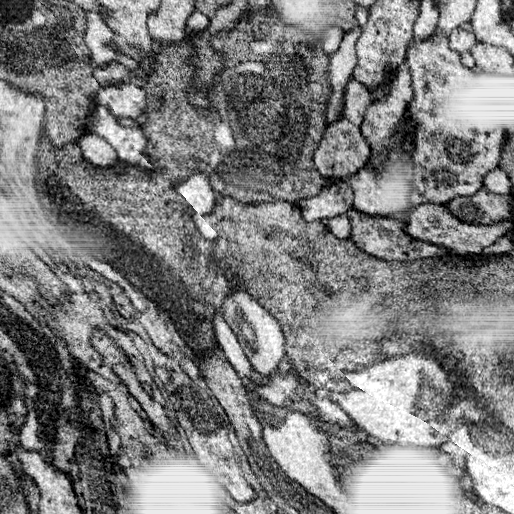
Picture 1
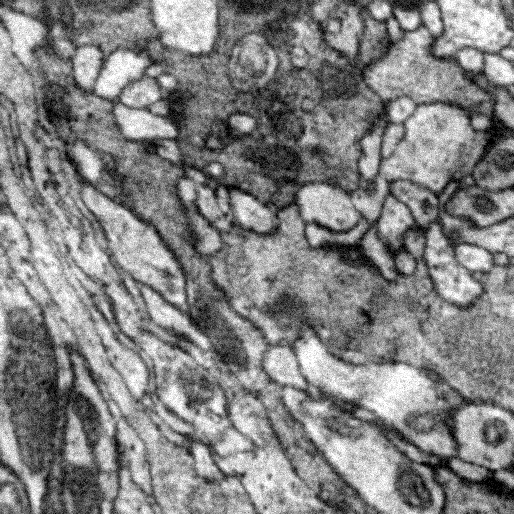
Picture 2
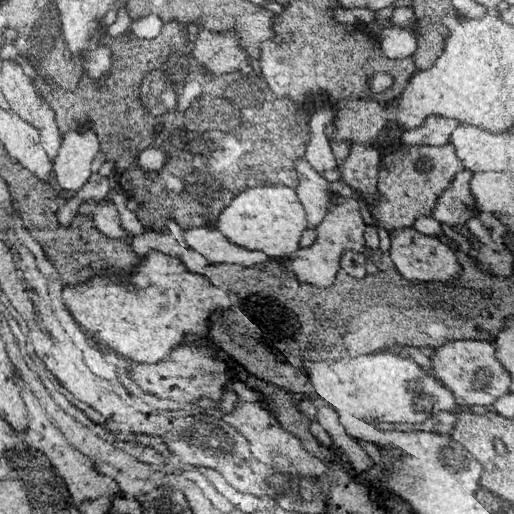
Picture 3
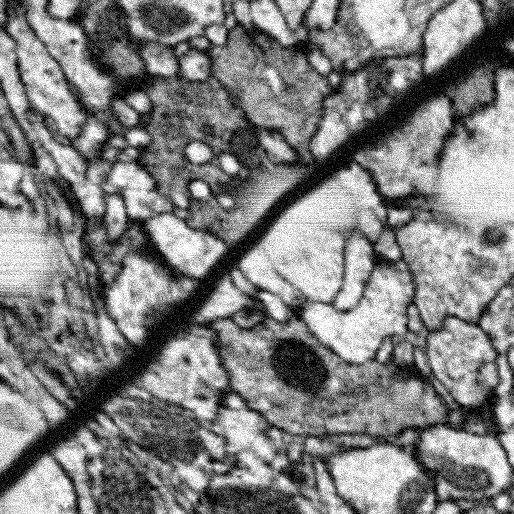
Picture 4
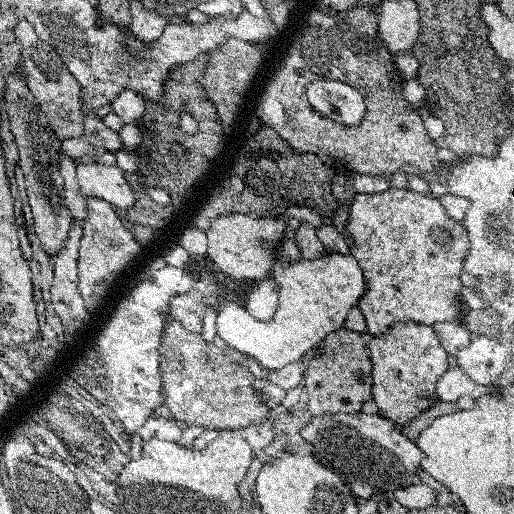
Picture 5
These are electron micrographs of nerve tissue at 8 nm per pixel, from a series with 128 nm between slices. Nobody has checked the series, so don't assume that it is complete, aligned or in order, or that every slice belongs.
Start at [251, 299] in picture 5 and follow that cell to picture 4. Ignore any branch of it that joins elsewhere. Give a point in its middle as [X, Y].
[359, 260]

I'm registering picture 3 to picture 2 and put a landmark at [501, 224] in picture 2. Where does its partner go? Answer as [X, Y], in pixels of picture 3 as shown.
[441, 183]

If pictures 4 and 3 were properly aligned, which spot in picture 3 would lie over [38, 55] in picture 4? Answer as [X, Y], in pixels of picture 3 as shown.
[16, 74]

